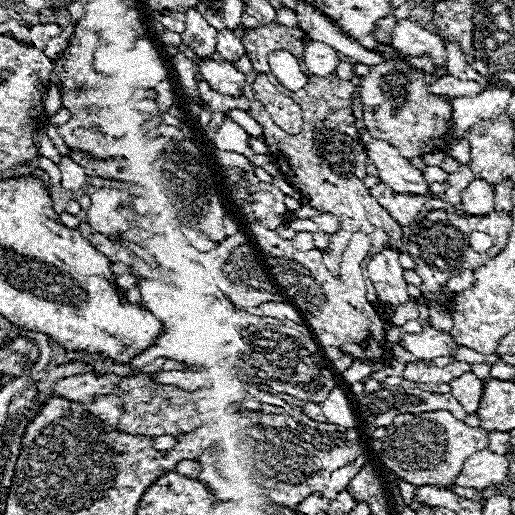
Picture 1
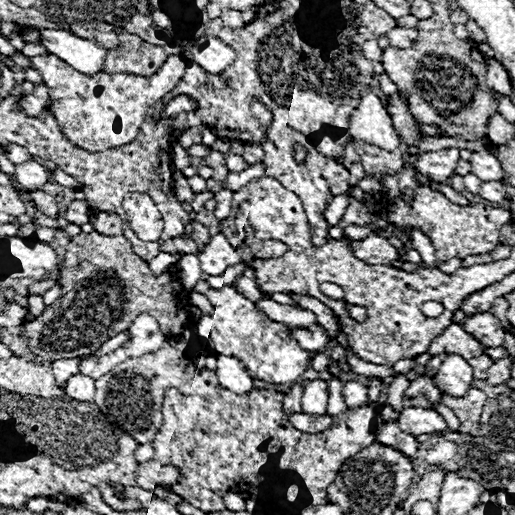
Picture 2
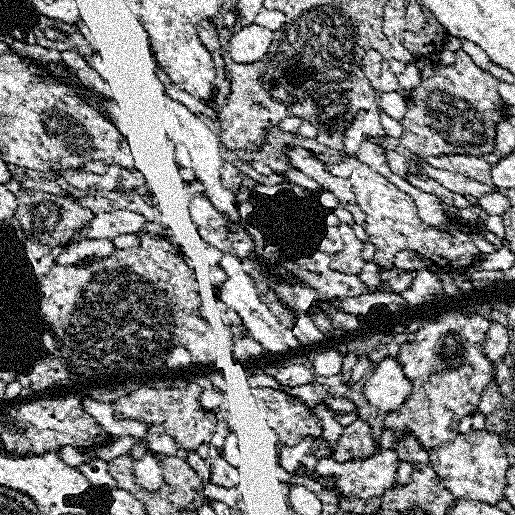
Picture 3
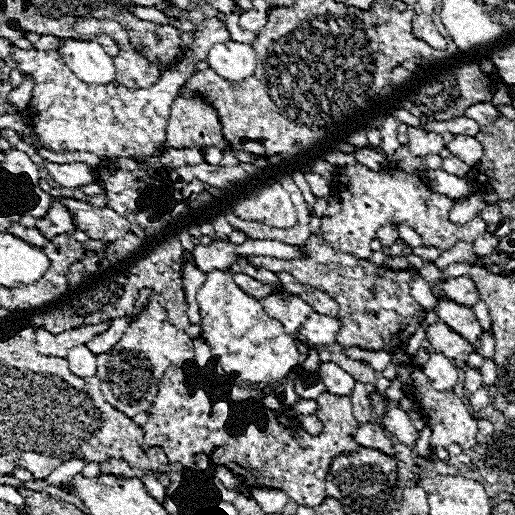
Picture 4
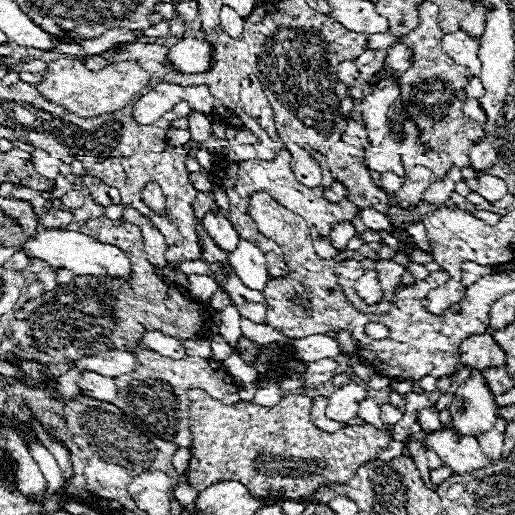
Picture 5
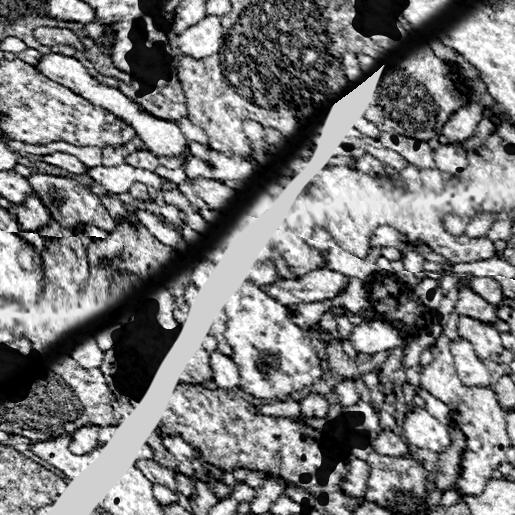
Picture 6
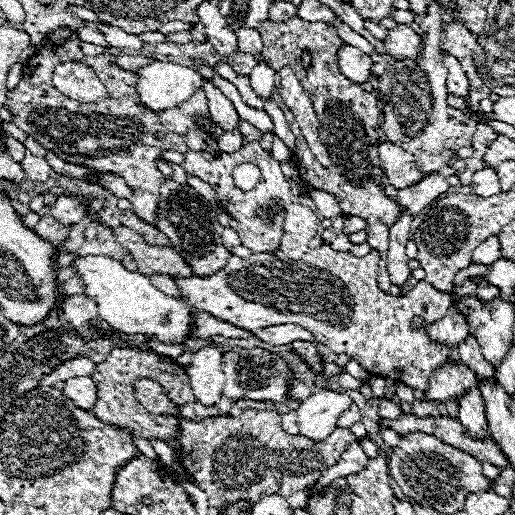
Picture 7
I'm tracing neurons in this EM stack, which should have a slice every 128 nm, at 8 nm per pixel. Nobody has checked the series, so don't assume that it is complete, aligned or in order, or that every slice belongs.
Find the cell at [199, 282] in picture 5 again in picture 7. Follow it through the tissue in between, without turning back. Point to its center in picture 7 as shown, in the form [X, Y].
[121, 136]

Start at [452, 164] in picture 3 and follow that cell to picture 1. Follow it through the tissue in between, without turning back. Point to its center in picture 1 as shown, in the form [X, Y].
[404, 207]

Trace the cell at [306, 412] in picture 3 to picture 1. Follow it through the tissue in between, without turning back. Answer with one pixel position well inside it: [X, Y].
[274, 457]

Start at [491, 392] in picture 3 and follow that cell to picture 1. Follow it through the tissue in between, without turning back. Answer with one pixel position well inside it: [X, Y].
[507, 292]

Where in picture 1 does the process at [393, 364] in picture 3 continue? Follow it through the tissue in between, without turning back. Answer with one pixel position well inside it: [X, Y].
[489, 468]

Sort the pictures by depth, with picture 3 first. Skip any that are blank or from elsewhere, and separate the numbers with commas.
3, 6, 4, 2, 5, 7, 1

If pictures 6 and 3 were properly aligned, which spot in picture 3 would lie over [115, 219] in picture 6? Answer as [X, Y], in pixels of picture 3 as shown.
[115, 231]

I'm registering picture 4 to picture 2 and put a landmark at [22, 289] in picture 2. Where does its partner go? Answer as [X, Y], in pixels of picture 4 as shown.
[32, 296]

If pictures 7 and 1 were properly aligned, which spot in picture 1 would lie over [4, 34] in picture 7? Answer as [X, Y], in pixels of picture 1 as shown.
[33, 24]

